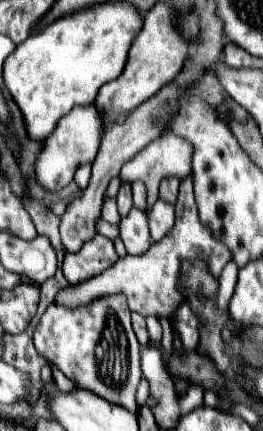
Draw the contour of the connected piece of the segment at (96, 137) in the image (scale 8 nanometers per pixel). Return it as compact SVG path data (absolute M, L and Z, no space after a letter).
M95 104L75 106L67 116L63 116L57 122L53 134L43 142L43 146L39 150L39 156L35 160L35 180L37 180L37 184L47 192L63 190L71 182L77 166L81 166L83 162L93 162L95 160L101 136L103 136L103 124L101 124L101 118L99 118L99 112L97 112Z

